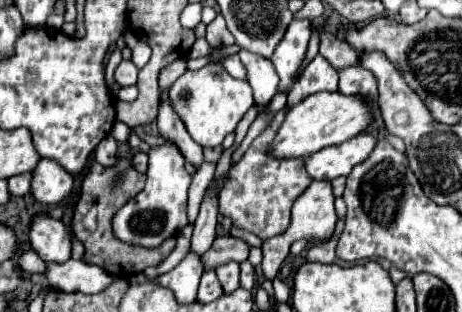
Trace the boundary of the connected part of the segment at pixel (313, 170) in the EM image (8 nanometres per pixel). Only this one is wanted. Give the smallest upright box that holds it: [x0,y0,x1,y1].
[306,133,378,179]

